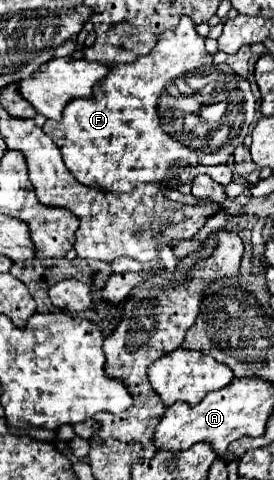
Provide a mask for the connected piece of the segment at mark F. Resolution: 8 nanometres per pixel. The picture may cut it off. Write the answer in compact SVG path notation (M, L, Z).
M182 17L178 27L174 31L164 31L158 37L156 47L136 59L134 63L120 63L114 65L108 77L96 87L92 99L76 99L66 109L60 121L46 121L44 131L54 139L54 143L60 147L64 163L74 173L74 177L84 185L96 185L106 191L120 191L124 185L138 185L138 183L164 183L170 189L178 187L184 177L184 167L194 165L224 165L228 157L234 153L236 145L244 143L244 137L250 133L250 125L254 121L254 101L246 101L246 107L242 99L238 103L232 103L230 117L220 119L218 123L206 123L206 131L202 135L196 135L196 131L186 131L180 125L180 119L172 115L162 115L158 101L166 89L174 81L174 77L184 77L186 73L192 73L200 67L210 67L212 55L204 49L204 37L196 33L196 25L190 17Z

